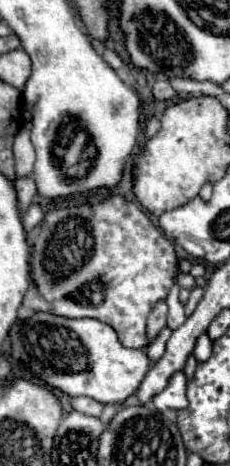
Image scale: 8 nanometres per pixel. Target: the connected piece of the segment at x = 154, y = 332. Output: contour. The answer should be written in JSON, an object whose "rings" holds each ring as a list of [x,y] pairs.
{"rings":[[[164,300],[158,302],[156,308],[152,310],[152,314],[150,314],[150,318],[148,318],[148,324],[146,324],[148,344],[152,344],[152,342],[156,340],[156,336],[158,336],[158,332],[166,326],[166,312],[168,312],[168,308],[166,308],[166,302],[164,302]]]}

